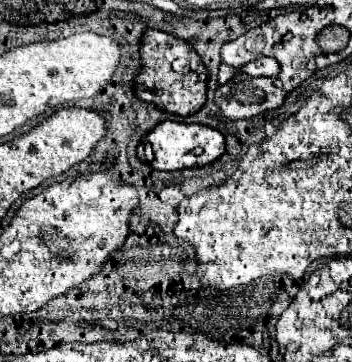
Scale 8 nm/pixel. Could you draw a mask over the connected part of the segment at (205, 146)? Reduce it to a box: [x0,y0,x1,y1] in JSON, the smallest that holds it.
[138,120,224,170]

